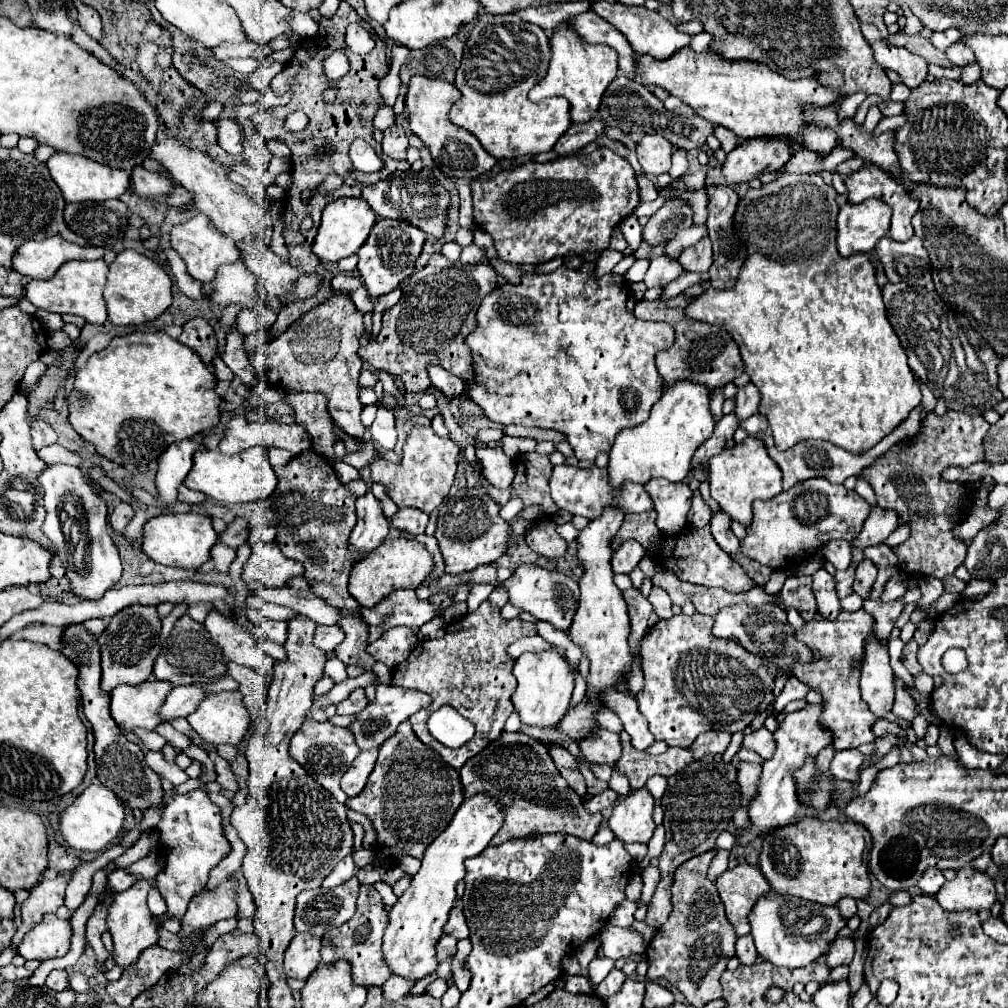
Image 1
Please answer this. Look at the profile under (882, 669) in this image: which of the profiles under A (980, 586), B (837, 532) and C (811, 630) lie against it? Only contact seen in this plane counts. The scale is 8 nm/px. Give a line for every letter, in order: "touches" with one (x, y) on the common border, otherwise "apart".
A: apart
B: apart
C: touches (862, 697)

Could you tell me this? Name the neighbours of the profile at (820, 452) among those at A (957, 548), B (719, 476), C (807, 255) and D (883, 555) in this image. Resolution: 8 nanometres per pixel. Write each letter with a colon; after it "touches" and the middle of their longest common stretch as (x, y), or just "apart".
A: touches (880, 455)
B: touches (772, 460)
C: touches (838, 445)
D: apart

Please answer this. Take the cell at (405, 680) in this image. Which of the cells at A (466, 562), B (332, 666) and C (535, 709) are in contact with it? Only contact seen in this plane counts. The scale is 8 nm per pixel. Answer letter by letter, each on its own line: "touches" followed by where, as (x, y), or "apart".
A: apart
B: apart
C: touches (515, 685)

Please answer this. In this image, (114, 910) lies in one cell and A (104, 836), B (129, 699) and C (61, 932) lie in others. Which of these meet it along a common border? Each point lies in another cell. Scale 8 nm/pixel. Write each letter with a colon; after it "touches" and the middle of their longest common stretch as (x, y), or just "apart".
A: apart
B: apart
C: apart

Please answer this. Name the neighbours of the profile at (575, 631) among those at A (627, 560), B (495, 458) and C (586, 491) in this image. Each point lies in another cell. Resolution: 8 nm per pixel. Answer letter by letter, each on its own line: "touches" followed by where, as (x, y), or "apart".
A: touches (610, 562)
B: apart
C: touches (605, 509)

